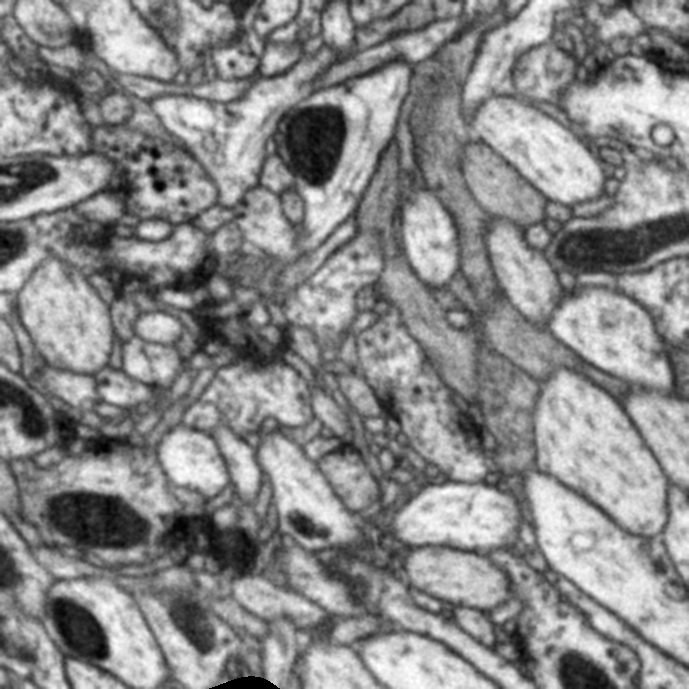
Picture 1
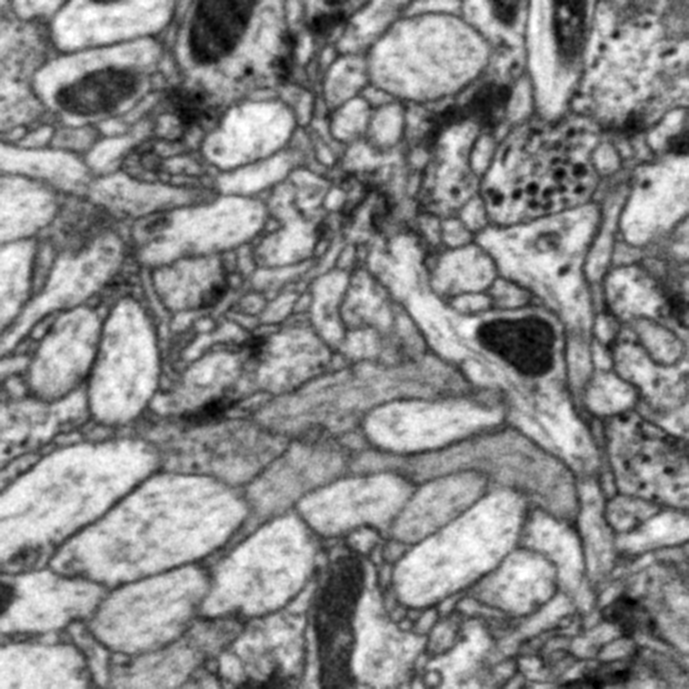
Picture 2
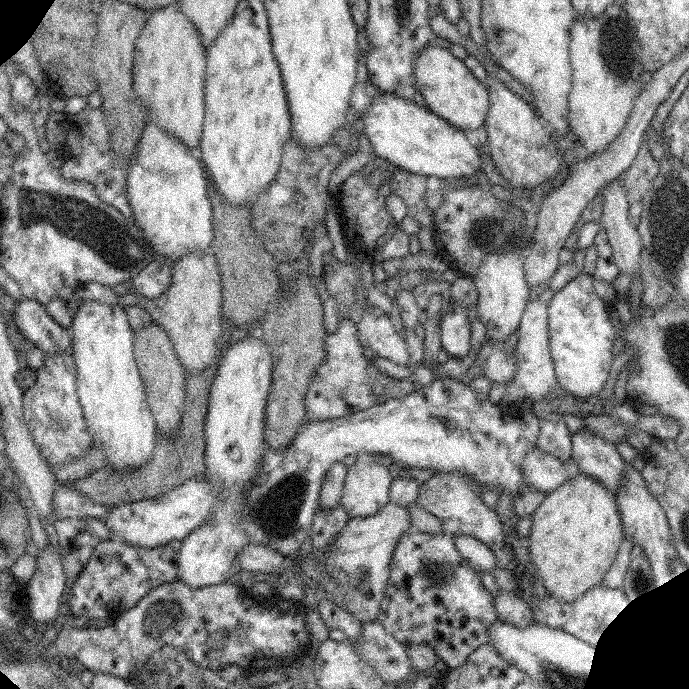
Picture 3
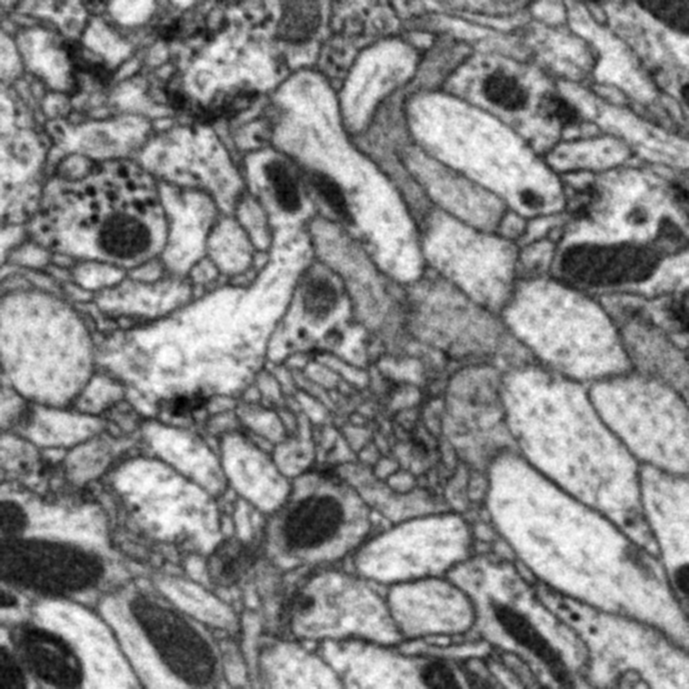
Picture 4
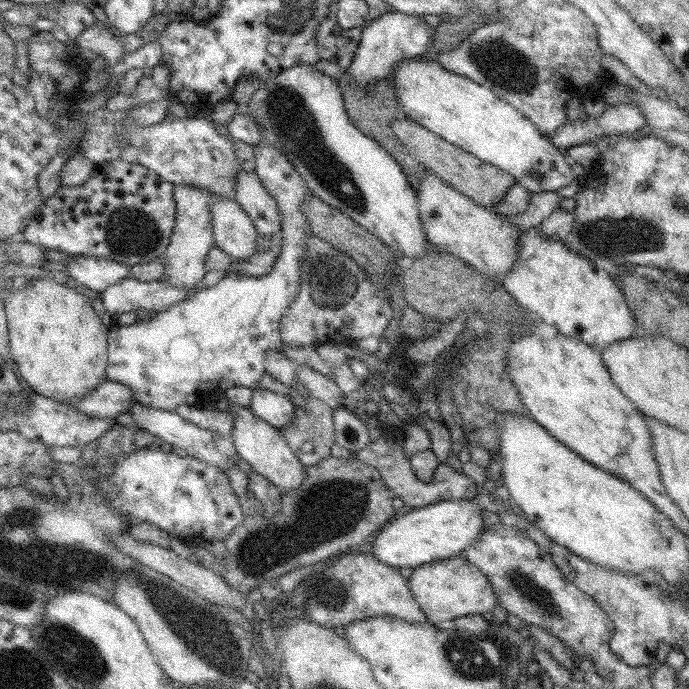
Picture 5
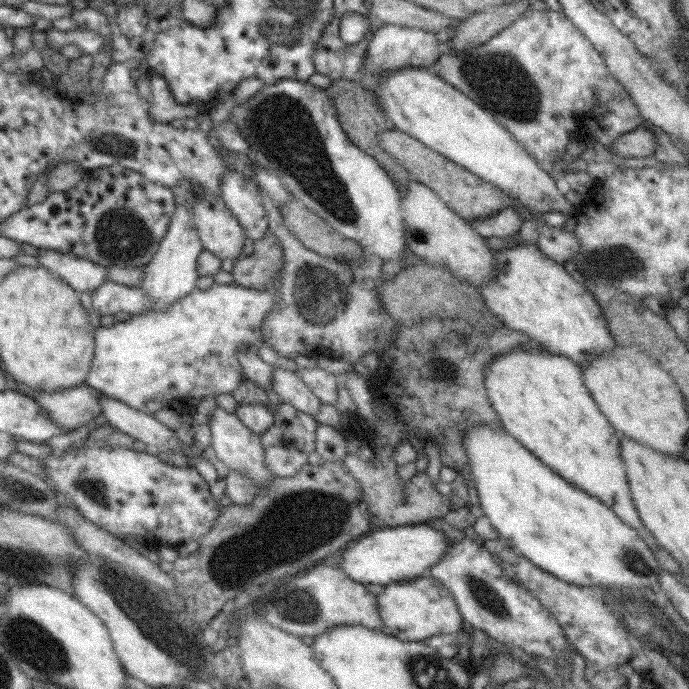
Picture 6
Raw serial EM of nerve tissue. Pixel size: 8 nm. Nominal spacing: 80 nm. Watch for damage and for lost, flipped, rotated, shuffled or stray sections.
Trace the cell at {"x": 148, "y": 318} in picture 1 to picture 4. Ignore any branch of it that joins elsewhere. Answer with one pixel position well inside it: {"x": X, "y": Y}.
{"x": 102, "y": 391}

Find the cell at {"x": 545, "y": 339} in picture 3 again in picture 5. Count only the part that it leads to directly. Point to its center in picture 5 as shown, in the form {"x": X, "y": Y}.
{"x": 210, "y": 447}

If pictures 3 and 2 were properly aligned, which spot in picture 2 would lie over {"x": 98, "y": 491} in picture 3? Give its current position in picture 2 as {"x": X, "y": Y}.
{"x": 574, "y": 516}

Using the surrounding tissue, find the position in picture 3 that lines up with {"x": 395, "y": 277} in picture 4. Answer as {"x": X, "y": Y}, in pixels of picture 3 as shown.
{"x": 262, "y": 361}

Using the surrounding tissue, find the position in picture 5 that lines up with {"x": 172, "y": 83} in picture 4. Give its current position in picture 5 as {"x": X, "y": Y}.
{"x": 173, "y": 78}

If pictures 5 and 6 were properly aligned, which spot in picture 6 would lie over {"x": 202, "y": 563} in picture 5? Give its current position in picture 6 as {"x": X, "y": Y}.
{"x": 176, "y": 569}

